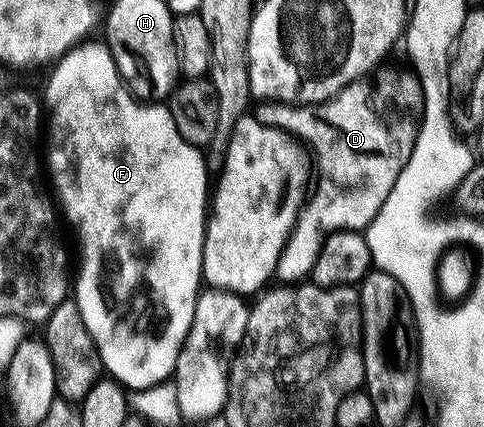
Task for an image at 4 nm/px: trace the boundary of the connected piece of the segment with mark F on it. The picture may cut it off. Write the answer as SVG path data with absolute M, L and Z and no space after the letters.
M86 40L73 46L68 53L57 59L53 67L55 70L51 72L50 79L46 82L44 106L48 111L48 118L50 114L50 151L47 154L45 151L44 162L45 165L46 162L50 165L48 178L49 181L50 178L54 181L53 193L56 195L57 205L64 218L64 213L66 213L67 220L78 229L78 242L82 245L82 267L78 270L78 283L75 286L73 283L72 286L73 301L78 303L80 316L84 316L84 324L96 344L105 373L129 391L142 390L149 386L160 385L173 375L174 366L178 362L178 354L190 331L196 300L204 282L202 245L206 239L208 217L208 188L206 192L208 167L203 151L199 147L188 144L188 140L180 136L176 128L176 120L172 120L169 109L162 104L147 104L135 98L130 87L118 75L118 69L108 47L101 41L90 41Z

